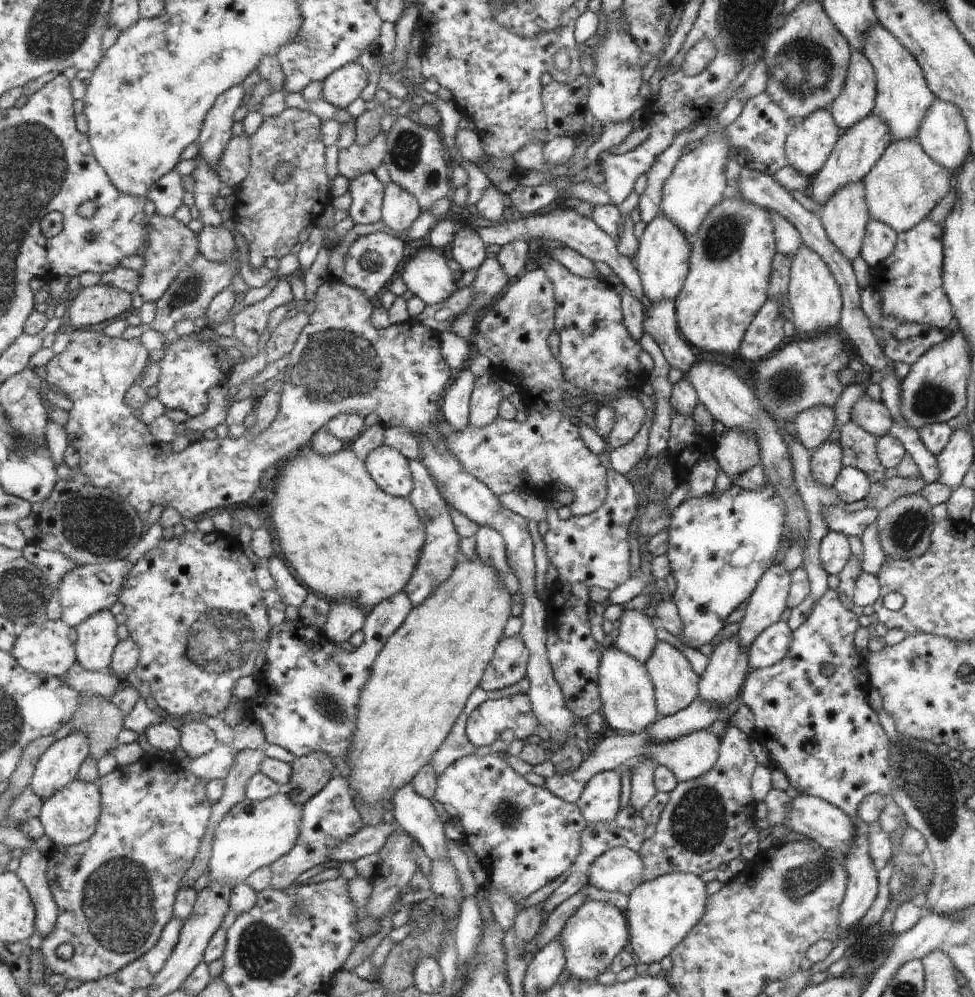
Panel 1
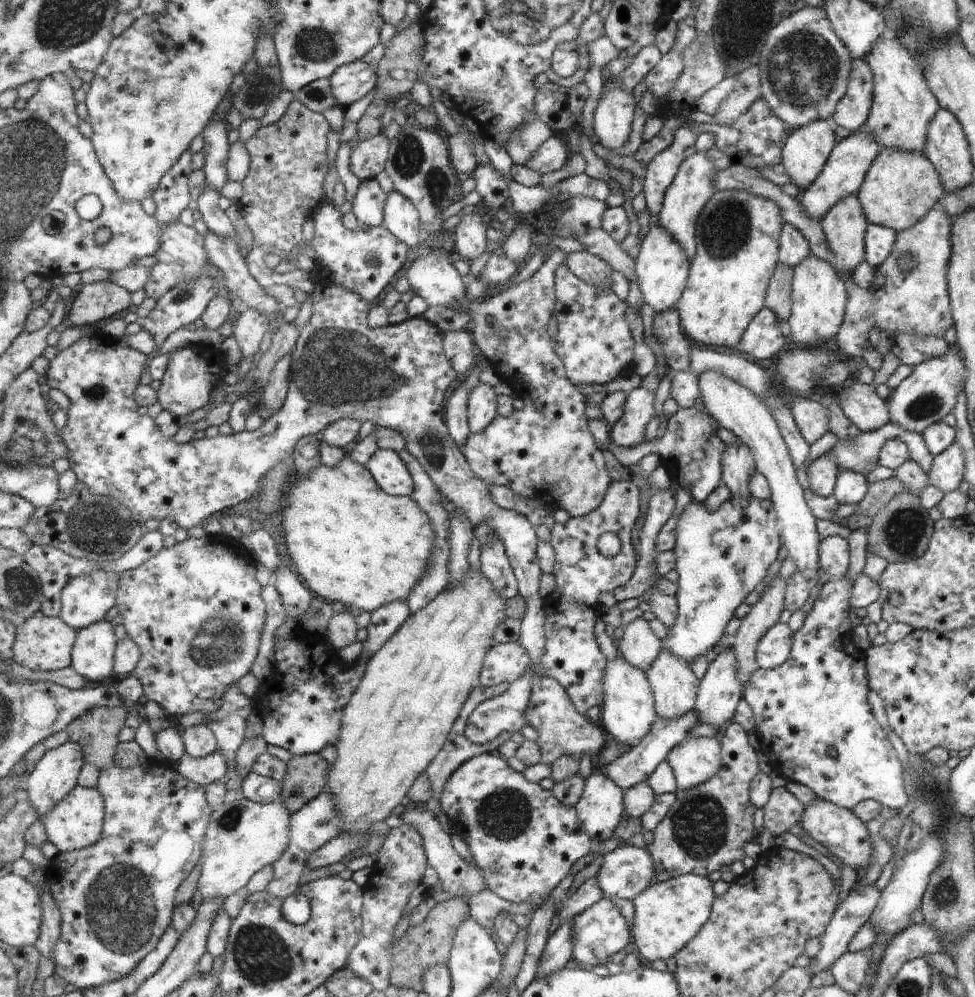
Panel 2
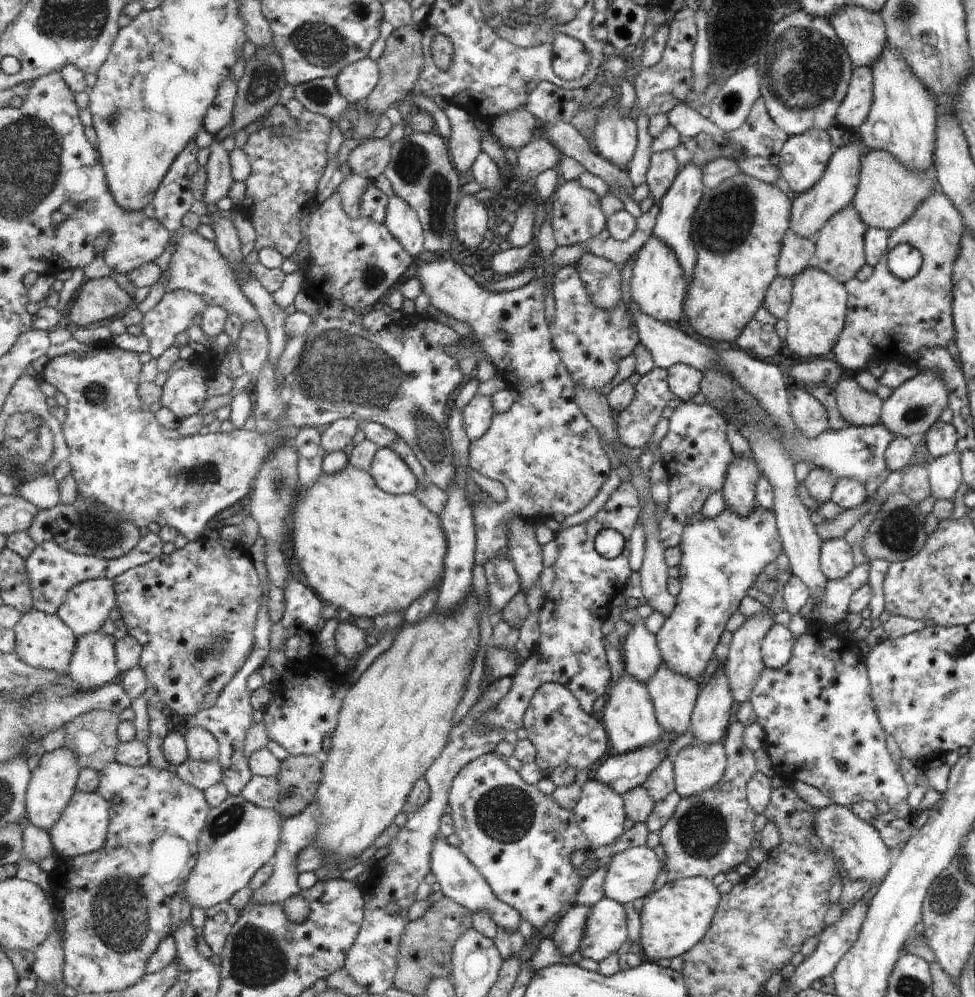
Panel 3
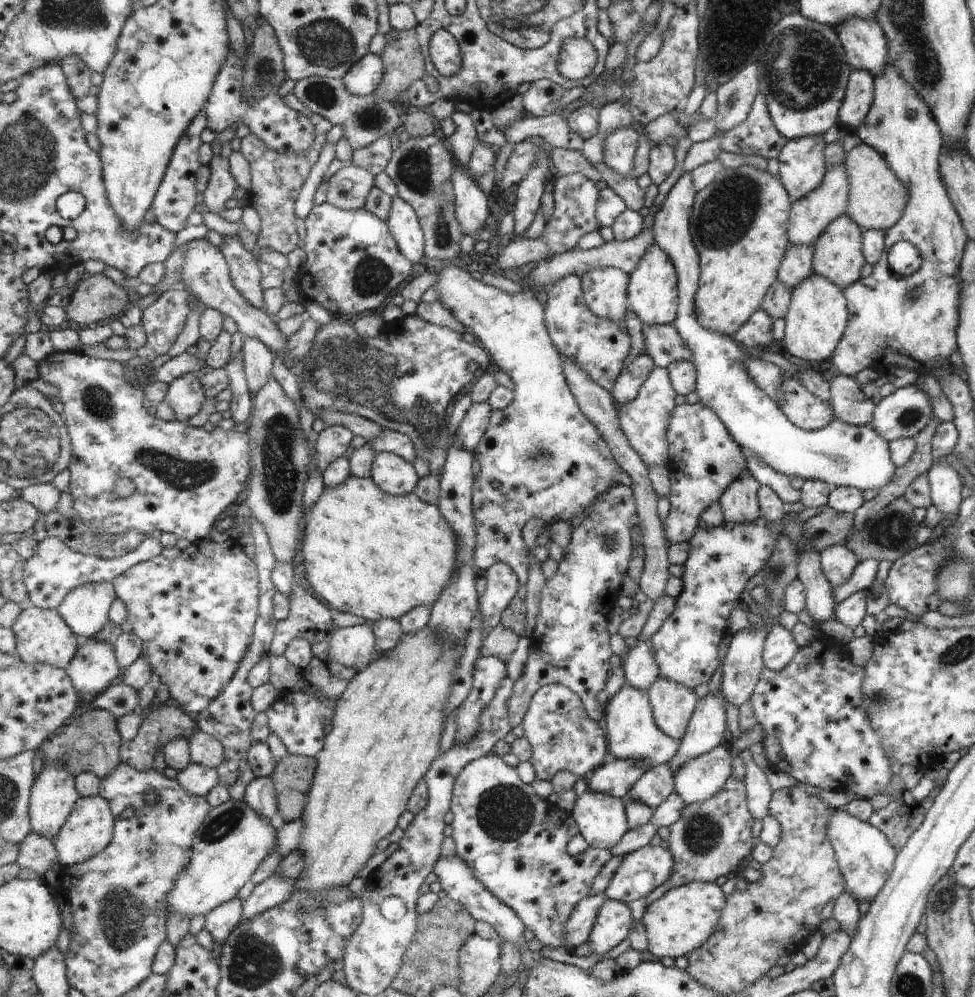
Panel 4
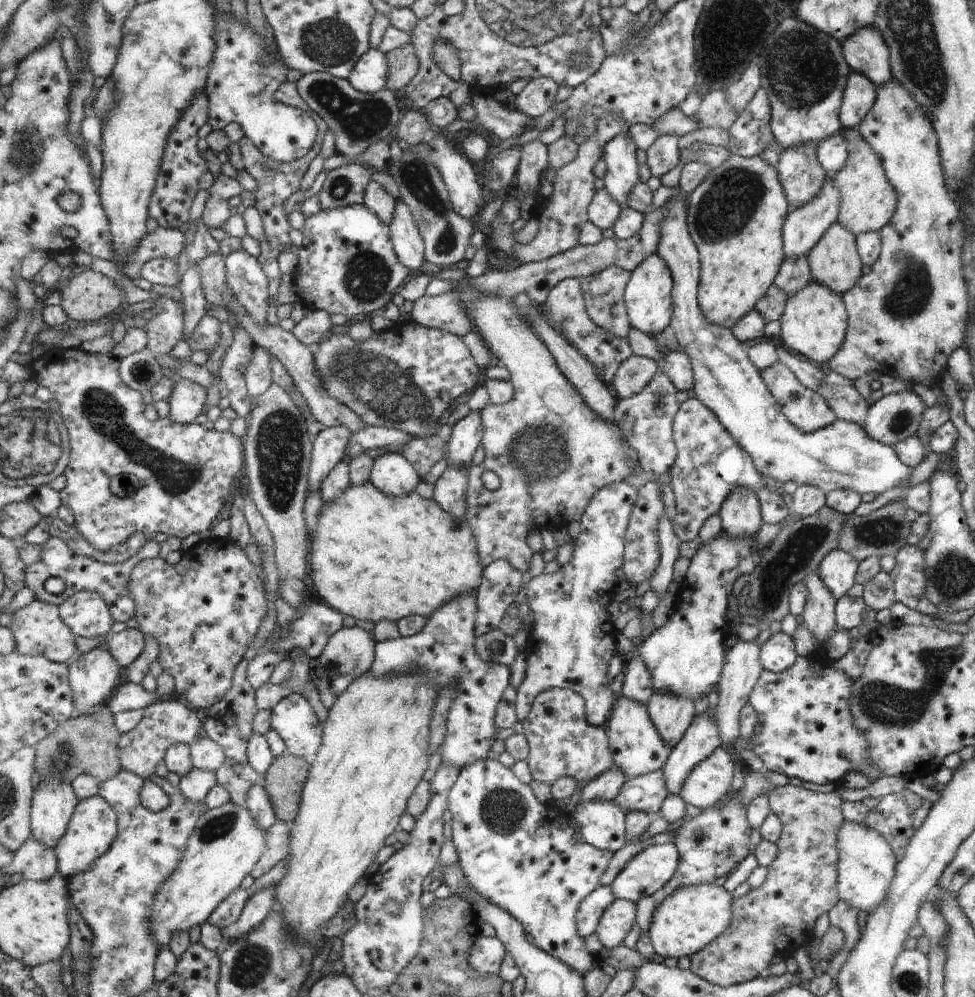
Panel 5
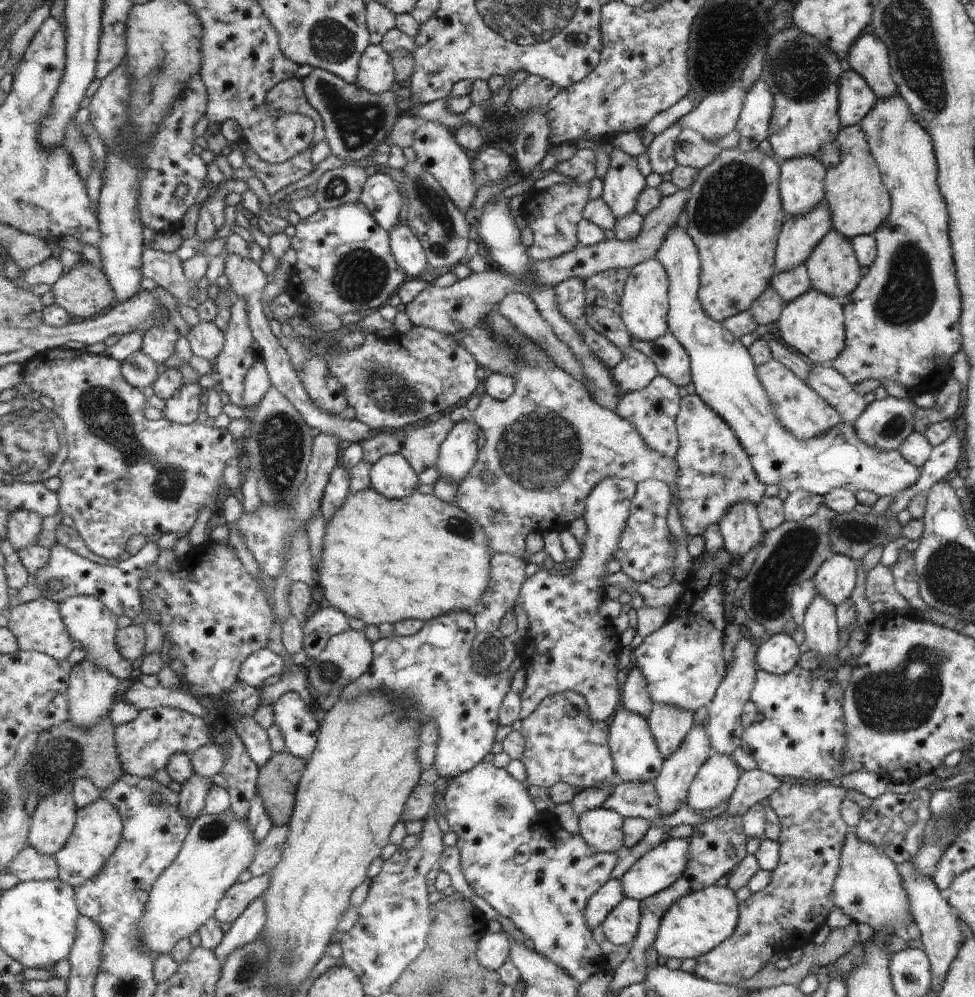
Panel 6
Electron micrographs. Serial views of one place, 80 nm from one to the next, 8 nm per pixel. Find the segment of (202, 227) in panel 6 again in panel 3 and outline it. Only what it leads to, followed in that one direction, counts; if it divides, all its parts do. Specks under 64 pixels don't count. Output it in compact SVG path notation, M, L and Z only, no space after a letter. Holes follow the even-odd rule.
M213 137L207 146L208 158L204 169L207 172L204 202L217 204L227 197L233 184L230 152L225 150L223 142Z

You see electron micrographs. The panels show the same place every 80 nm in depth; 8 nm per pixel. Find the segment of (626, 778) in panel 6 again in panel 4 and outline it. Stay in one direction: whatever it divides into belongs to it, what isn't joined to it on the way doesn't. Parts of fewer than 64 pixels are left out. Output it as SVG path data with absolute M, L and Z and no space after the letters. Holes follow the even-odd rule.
M625 683L623 688L606 703L605 726L611 752L617 759L645 761L648 768L669 763L680 751L682 739L667 736L656 723L648 693Z

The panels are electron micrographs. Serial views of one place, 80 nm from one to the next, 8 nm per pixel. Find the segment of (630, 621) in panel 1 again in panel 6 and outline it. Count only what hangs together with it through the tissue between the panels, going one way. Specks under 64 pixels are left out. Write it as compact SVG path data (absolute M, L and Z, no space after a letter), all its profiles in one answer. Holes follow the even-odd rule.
M635 667L629 671L627 681L622 686L622 707L627 708L633 714L641 714L646 719L651 716L654 702L652 696L649 696L647 688L647 678L643 672Z

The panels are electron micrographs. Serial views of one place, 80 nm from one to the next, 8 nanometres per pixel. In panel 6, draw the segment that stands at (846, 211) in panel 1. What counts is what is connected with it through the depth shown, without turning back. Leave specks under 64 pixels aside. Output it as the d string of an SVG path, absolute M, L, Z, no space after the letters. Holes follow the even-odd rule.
M829 230L815 248L813 248L809 258L805 260L805 272L809 280L810 288L829 296L829 298L841 298L853 292L857 282L860 280L859 264L853 256L853 250L848 240L839 236L835 230Z

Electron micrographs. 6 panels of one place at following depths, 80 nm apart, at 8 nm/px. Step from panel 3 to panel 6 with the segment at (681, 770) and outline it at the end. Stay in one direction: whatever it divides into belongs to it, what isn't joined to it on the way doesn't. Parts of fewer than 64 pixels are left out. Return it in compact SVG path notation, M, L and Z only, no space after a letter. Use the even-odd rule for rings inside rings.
M713 753L693 782L687 805L707 811L717 808L736 791L741 773L731 756Z

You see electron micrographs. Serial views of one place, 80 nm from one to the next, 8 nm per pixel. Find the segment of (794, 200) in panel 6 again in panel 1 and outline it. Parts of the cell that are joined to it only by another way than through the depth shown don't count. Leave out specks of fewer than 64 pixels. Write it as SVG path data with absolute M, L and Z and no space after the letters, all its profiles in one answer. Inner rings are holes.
M817 109L792 125L784 140L784 155L791 168L811 179L825 164L837 140L838 126L830 112Z

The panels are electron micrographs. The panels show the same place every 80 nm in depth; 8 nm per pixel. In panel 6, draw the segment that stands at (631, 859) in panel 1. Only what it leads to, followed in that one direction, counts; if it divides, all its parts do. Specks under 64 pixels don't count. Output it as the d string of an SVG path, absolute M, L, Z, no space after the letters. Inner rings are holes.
M671 838L661 846L653 848L649 854L645 854L623 878L621 878L621 884L623 884L623 892L625 897L633 898L639 901L643 901L651 898L667 890L677 883L677 880L683 876L687 868L688 861L690 860L689 852L691 850L690 840Z

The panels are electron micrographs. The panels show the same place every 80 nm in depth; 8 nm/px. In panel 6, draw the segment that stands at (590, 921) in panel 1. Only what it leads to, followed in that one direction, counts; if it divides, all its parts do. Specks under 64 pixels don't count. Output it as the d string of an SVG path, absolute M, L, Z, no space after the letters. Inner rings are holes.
M626 897L606 917L601 926L606 939L615 945L625 945L634 941L641 924L641 901Z

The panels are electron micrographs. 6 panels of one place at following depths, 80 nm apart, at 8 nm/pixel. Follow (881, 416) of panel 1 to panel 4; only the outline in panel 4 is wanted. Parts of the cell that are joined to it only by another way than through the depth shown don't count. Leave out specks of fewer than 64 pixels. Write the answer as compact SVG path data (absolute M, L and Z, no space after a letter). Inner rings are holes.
M835 374L829 380L828 389L830 392L830 407L833 416L839 419L841 422L847 423L848 425L869 425L871 422L871 416L875 403L871 400L867 400L865 395L859 388L858 379L851 378L841 374Z

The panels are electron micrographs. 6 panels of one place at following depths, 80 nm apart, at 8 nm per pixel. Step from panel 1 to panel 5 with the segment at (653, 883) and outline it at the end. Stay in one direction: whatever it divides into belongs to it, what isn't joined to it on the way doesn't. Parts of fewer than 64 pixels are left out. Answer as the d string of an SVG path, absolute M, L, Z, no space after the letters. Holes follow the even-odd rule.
M713 883L683 887L667 897L652 920L651 937L655 952L663 958L695 955L721 936L731 922L732 897L729 891Z

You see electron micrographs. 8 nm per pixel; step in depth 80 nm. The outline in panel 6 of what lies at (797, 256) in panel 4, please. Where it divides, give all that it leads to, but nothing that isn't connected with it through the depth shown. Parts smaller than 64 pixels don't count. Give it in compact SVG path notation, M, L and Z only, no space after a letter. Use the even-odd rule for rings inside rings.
M804 264L775 274L768 284L770 288L775 290L775 294L781 298L783 305L810 290Z

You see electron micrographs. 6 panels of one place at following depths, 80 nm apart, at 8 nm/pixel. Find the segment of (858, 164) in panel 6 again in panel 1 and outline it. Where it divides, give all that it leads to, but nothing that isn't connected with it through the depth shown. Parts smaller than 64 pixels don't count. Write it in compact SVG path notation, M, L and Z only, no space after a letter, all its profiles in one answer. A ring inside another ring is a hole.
M915 139L891 141L873 168L862 178L862 183L870 218L889 225L896 233L907 232L925 219L954 186L948 170L931 160Z

